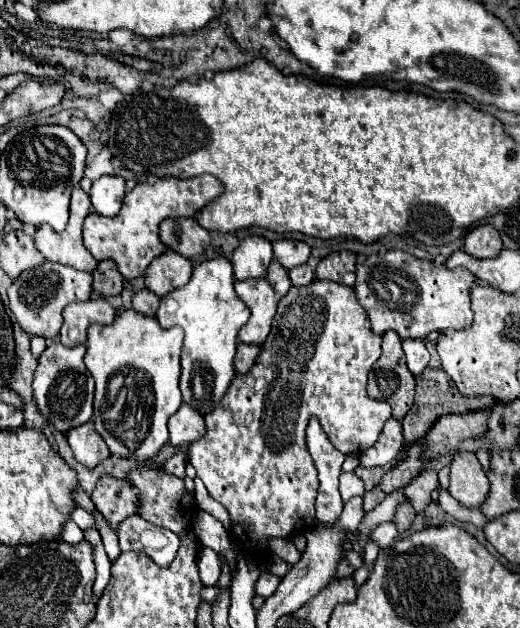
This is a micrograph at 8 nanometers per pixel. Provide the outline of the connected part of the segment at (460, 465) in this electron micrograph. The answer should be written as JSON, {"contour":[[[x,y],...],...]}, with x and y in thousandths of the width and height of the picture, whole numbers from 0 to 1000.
{"contour":[[[877,720],[865,736],[862,783],[900,809],[927,806],[942,780],[938,761],[912,720]]]}

